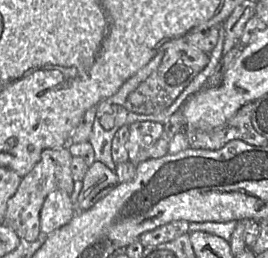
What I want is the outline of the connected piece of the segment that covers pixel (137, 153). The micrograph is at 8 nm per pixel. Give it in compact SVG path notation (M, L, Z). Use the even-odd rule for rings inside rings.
M138 121L129 127L129 138L126 142L129 161L135 166L149 159L148 149L161 137L163 125L152 121Z

